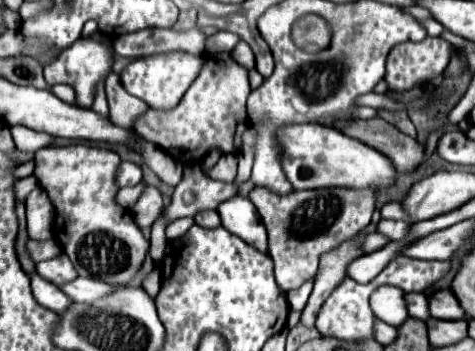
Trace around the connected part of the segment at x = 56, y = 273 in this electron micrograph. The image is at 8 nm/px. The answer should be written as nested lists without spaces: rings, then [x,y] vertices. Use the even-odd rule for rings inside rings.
[[[59,255],[55,259],[49,259],[49,261],[41,261],[37,265],[37,273],[43,275],[43,279],[55,283],[55,285],[63,285],[63,283],[69,283],[77,277],[77,271],[73,271],[73,265],[69,261],[69,257]]]

